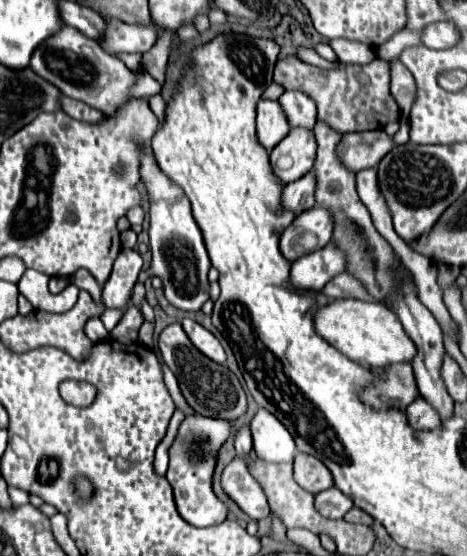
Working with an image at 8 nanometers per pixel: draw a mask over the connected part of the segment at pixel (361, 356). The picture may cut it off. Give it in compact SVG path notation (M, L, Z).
M333 300L329 306L319 308L315 314L315 330L323 336L331 346L335 346L341 354L351 358L357 364L385 370L391 364L413 362L417 356L417 348L413 340L405 334L403 324L397 316L385 306L377 302L361 302L361 300Z

